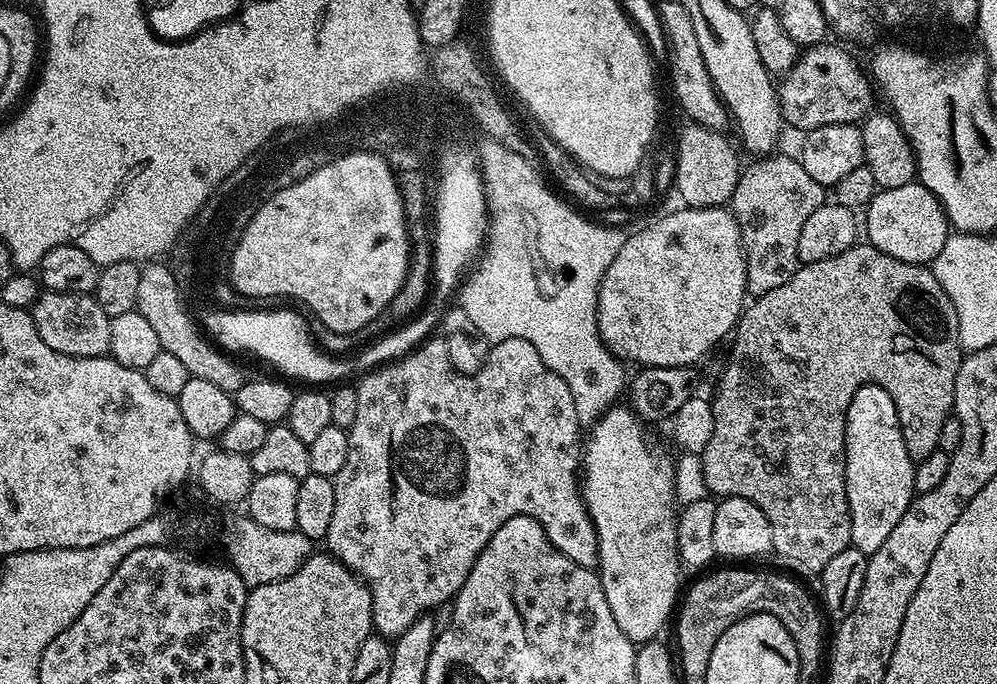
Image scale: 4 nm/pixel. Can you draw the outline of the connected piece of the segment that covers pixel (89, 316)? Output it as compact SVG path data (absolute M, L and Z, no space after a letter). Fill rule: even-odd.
M44 290L30 311L38 334L42 334L42 342L46 342L50 350L58 350L58 354L67 356L102 356L108 352L112 321L95 295Z

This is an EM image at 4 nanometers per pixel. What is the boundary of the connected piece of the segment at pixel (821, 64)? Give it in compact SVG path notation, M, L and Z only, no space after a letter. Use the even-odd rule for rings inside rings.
M830 42L818 43L812 47L805 47L803 51L799 53L796 57L796 64L789 70L788 72L783 73L782 79L784 81L779 81L778 84L778 95L780 98L780 115L783 116L785 125L790 129L792 128L801 128L801 133L807 134L809 132L813 132L815 128L821 128L822 126L834 126L835 124L856 124L857 122L863 121L865 117L869 115L873 111L872 108L872 92L874 96L874 85L870 79L869 73L867 71L864 72L859 68L858 65L852 61L851 56L843 52L840 48L835 48L834 45L830 44Z

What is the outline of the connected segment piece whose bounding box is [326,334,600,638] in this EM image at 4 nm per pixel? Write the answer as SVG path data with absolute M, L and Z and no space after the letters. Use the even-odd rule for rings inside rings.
M436 334L425 340L423 344L413 348L408 355L401 356L400 359L394 360L390 364L382 364L378 368L373 368L371 372L363 373L359 380L360 384L355 385L358 394L358 415L355 416L354 426L352 427L354 429L354 446L360 448L358 462L360 462L360 468L364 468L364 466L368 466L368 470L372 468L370 474L366 474L366 476L372 476L372 478L376 476L374 480L378 484L386 484L386 486L388 486L388 462L390 462L392 492L400 492L400 498L410 498L412 500L410 502L412 504L412 508L410 508L410 528L406 532L406 542L408 544L406 544L406 548L402 552L382 548L386 544L386 540L392 540L392 538L400 536L398 532L394 532L394 522L390 520L388 512L386 512L388 518L380 518L382 512L378 512L376 520L372 522L374 526L370 526L368 520L360 520L360 514L368 512L368 516L370 516L370 514L374 514L372 512L374 508L376 510L390 508L388 504L376 504L374 506L374 500L376 502L390 502L388 488L386 486L376 486L376 484L356 484L356 482L352 482L352 476L348 480L346 472L340 470L332 481L334 486L334 518L330 518L326 548L331 555L335 556L337 560L341 560L351 572L356 573L367 584L372 595L372 626L379 635L385 638L398 637L418 617L431 613L433 611L431 608L436 608L439 604L444 603L447 605L466 582L476 559L480 557L482 550L490 542L490 538L494 538L498 526L502 526L502 522L510 522L510 518L515 516L533 516L544 527L544 532L548 535L550 543L558 550L562 550L562 554L566 554L566 558L570 558L570 562L578 562L578 566L583 568L599 569L600 547L598 546L598 534L592 521L592 515L588 513L588 508L584 505L581 488L582 432L580 436L580 431L582 431L582 425L578 418L578 410L574 410L574 394L570 394L570 386L566 386L564 379L558 374L554 374L554 370L550 370L550 366L546 366L546 362L542 362L542 354L538 354L538 350L534 350L534 346L530 346L530 342L513 336L505 340L497 340L489 347L488 360L482 366L482 370L478 370L473 376L461 376L452 367L450 350L446 350L443 335ZM368 486L374 486L376 490L370 492ZM360 522L366 522L364 530L360 530Z

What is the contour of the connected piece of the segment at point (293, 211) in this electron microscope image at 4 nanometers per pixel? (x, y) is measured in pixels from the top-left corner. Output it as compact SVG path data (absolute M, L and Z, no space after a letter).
M348 150L336 157L320 169L314 170L309 176L282 189L269 197L267 201L261 204L260 208L249 219L236 241L232 250L231 264L228 265L228 275L233 287L247 298L253 296L293 296L296 300L301 300L326 327L332 332L356 332L367 329L371 320L377 319L380 313L387 309L388 303L391 302L398 294L402 282L408 273L408 253L410 251L410 241L408 239L408 219L404 217L404 203L400 186L396 182L396 174L393 165L383 155L375 151Z

